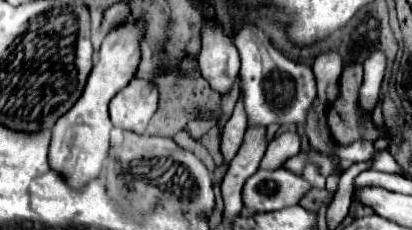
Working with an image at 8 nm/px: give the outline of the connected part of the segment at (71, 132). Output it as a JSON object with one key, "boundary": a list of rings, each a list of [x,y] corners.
{"boundary":[[[130,21],[128,25],[112,29],[104,37],[102,47],[98,51],[98,61],[94,63],[94,69],[88,75],[84,93],[74,103],[74,107],[56,121],[52,129],[52,143],[48,155],[50,167],[56,169],[58,173],[64,173],[64,177],[72,187],[90,181],[102,171],[102,163],[108,153],[110,129],[112,129],[108,117],[108,103],[136,73],[136,67],[140,63],[140,37],[142,37],[140,31],[142,25],[134,25]]]}

